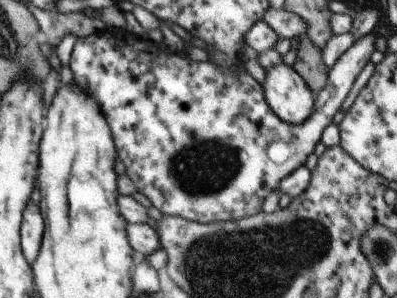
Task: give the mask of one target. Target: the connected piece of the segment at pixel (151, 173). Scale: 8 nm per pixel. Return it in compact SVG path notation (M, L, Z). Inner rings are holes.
M105 31L105 33L107 33L107 36L97 36L97 33L95 33L74 39L75 46L72 50L71 60L69 62L70 69L73 71L74 82L82 89L85 89L90 94L90 97L92 96L94 101L97 101L101 107L102 113L109 123L117 154L127 167L127 176L133 181L133 184L137 187L137 191L147 196L152 202L152 206L155 209L158 208L163 215L173 215L198 223L236 221L257 214L260 211L262 202L265 202L265 198L267 198L274 189L278 188L279 183L285 177L288 177L293 171L305 168L305 160L309 158L309 154L314 153L315 146L317 146L317 143L321 140L323 130L333 122L333 116L339 112L341 104L343 104L343 101L347 98L347 94L351 92L355 78L359 76L359 72L370 62L370 55L376 50L375 40L377 40L378 37L371 32L357 39L329 69L326 85L320 90L319 94L314 97L313 112L309 115L309 118L301 124L289 125L283 122L270 109L264 97L263 86L261 86L257 80L253 79L247 71L223 70L213 61L193 62L191 58L177 56L176 53L172 52L165 56L165 62L161 62L161 56L159 56L157 66L153 68L153 62L155 62L155 60L149 60L151 56L146 52L142 52L146 54L145 58L137 58L137 52L135 52L133 44L129 44L127 40L123 40L123 38L119 38L119 36L111 36L107 31Z

